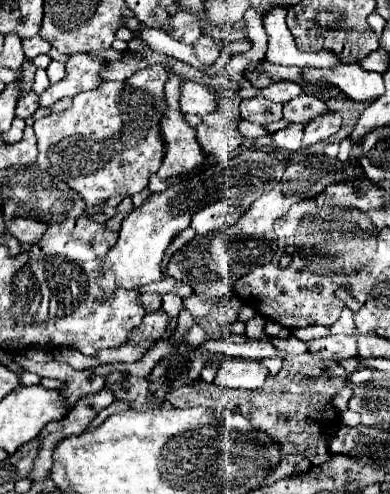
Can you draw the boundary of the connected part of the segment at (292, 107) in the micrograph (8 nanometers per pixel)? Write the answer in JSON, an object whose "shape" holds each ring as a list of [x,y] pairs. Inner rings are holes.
{"shape":[[[304,92],[296,96],[296,100],[288,100],[282,104],[282,114],[288,122],[308,122],[324,112],[328,112],[328,106],[314,94]]]}

